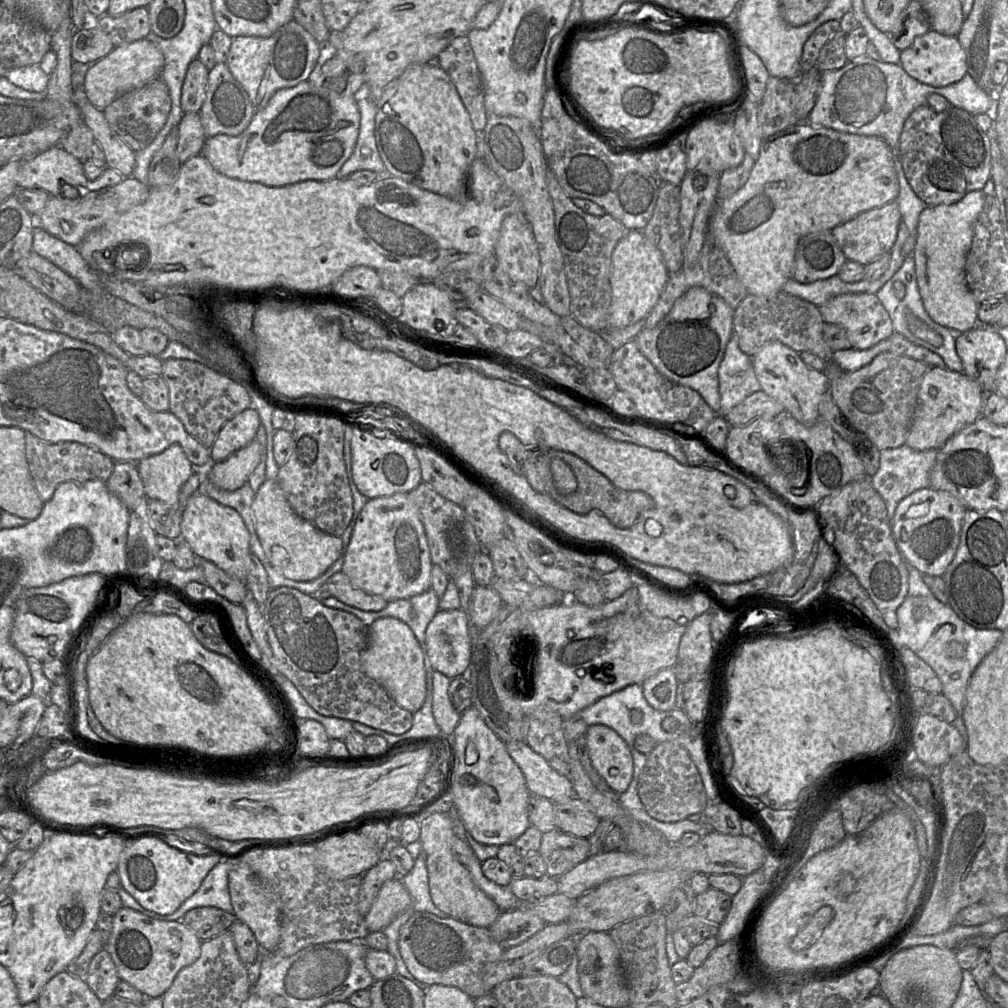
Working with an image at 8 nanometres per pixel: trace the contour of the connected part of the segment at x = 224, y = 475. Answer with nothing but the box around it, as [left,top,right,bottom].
[208,440,262,491]

